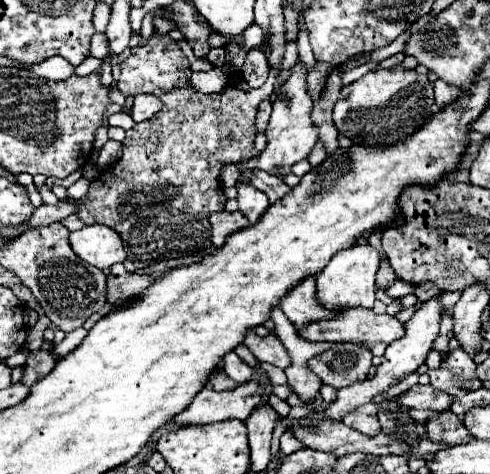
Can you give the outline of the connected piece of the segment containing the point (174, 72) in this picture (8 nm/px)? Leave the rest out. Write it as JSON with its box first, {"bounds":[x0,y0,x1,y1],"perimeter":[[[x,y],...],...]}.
{"bounds":[117,34,191,96],"perimeter":[[[153,34],[151,40],[147,42],[147,46],[137,46],[131,50],[129,58],[125,62],[119,64],[121,66],[121,76],[117,82],[117,88],[129,96],[129,94],[141,94],[141,92],[151,92],[155,96],[161,96],[165,86],[181,86],[181,88],[191,88],[189,86],[189,62],[185,58],[185,54],[181,52],[181,48],[177,46],[177,42],[173,42],[169,36],[157,36]]]}

